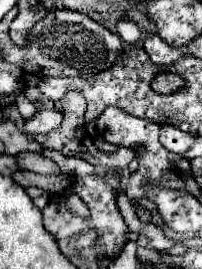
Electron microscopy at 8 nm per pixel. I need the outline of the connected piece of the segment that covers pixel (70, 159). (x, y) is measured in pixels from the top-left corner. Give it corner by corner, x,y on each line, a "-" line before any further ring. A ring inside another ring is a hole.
42,148
42,156
46,156
46,158
50,158
50,160
54,160
58,166
60,166
60,170
62,170
62,174
70,174
70,176
86,176
88,172
92,174
94,172
94,166
92,164
88,164
88,162
84,162
82,158
76,158
76,156
64,156
64,154
60,154
60,152
56,152
56,150
52,150
52,148

